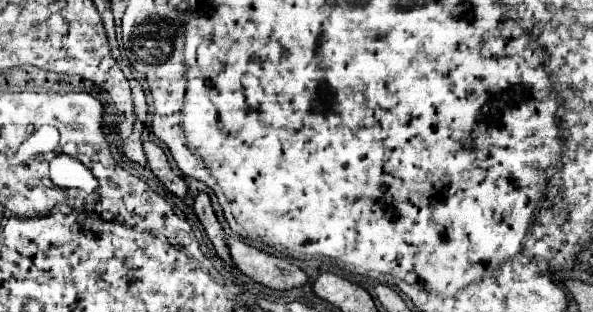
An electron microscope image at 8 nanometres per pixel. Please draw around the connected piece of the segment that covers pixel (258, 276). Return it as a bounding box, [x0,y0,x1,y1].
[228,238,308,290]

